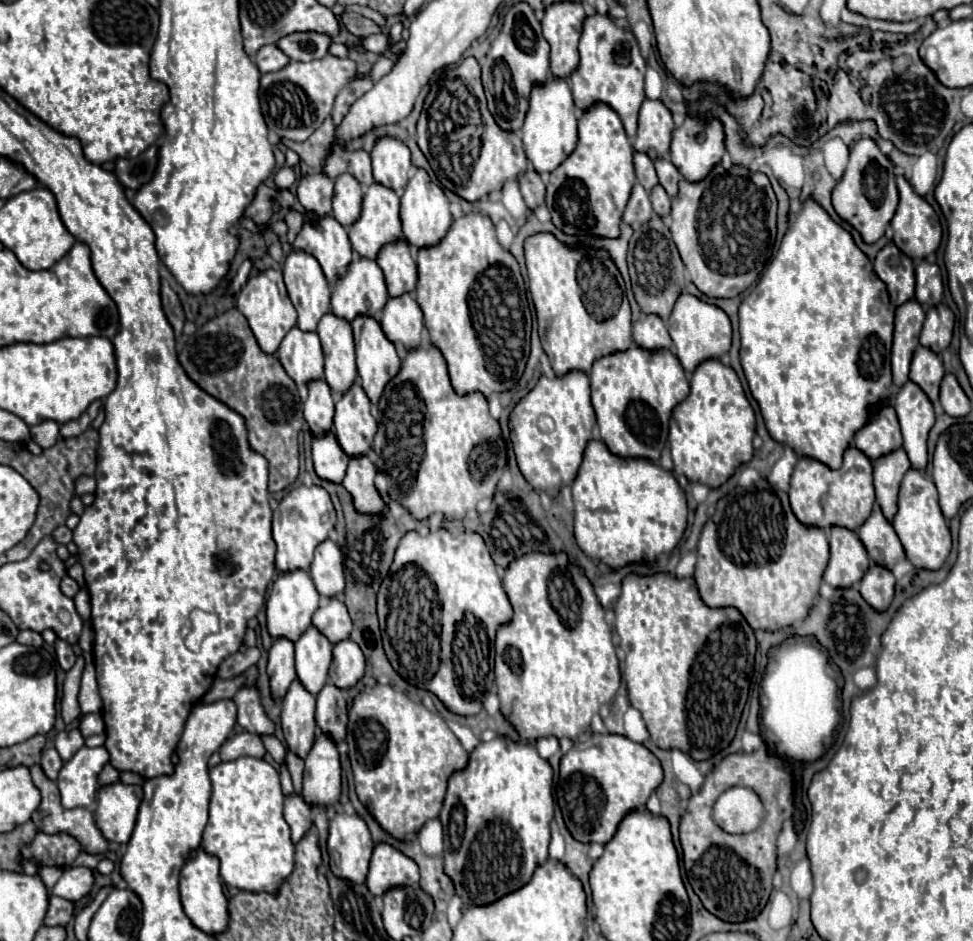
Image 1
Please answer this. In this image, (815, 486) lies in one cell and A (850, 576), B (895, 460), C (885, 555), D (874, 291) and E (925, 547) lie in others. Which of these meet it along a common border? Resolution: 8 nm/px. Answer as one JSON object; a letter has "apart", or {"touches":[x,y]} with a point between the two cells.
{"A":{"touches":[842,526]},"B":{"touches":[873,482]},"C":{"touches":[867,516]},"D":{"touches":[823,462]},"E":"apart"}

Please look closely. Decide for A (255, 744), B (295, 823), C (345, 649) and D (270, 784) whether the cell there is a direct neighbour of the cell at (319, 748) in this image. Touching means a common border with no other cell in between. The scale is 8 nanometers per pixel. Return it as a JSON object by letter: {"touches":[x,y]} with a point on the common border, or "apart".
{"A":"apart","B":{"touches":[306,799]},"C":"apart","D":"apart"}

